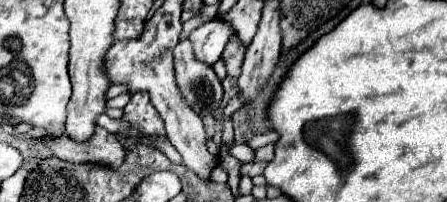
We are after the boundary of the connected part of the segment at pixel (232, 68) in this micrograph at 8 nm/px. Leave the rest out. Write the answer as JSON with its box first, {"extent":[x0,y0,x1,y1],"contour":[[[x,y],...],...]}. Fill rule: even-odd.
{"extent":[223,37,245,77],"contour":[[[231,37],[223,51],[223,61],[225,61],[229,77],[239,77],[241,65],[243,65],[243,55],[245,55],[245,47],[239,43],[237,37]]]}

